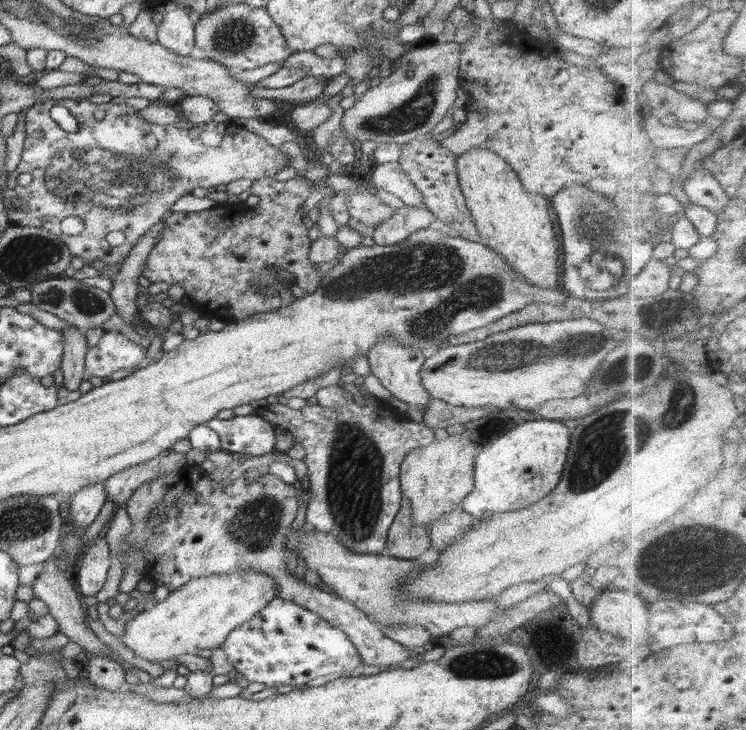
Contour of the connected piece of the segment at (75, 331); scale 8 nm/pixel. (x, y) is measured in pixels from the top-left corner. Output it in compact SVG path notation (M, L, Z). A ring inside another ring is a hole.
M74 326L63 329L60 334L64 338L64 349L60 371L64 375L64 389L79 391L79 386L84 381L85 356L89 350L87 339L83 330Z

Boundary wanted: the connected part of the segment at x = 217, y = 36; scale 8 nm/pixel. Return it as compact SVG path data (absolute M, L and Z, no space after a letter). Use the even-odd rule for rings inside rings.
M226 3L214 12L197 17L195 45L204 52L204 59L240 70L252 70L283 62L292 54L280 27L265 8L253 8L246 4Z

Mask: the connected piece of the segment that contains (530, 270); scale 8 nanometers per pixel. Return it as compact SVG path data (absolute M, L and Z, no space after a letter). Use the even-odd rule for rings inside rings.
M488 148L457 155L455 167L482 244L502 256L526 282L544 288L562 288L558 281L560 242L550 216L550 202L540 194L528 192L508 162Z

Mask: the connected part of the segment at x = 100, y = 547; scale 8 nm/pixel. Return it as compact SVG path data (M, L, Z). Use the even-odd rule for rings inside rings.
M98 537L96 542L86 546L84 551L76 582L83 597L92 597L103 587L108 576L110 553L108 541L104 537Z

